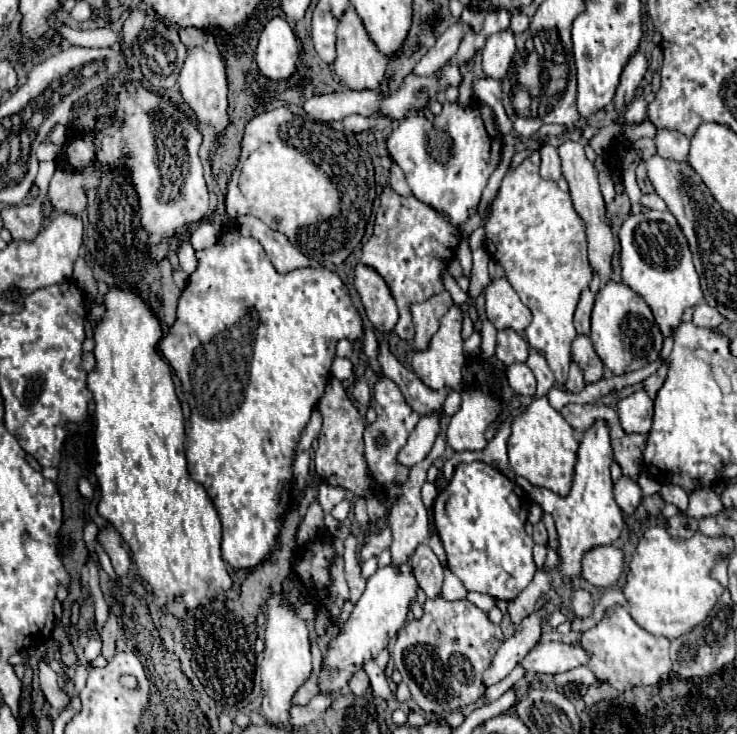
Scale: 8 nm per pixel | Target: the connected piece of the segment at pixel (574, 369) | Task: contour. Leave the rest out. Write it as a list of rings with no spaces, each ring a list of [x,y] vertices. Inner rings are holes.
[[[571,362],[571,370],[569,370],[569,378],[565,382],[565,390],[567,392],[579,392],[583,386],[585,386],[585,380],[583,380],[581,370],[575,362]]]

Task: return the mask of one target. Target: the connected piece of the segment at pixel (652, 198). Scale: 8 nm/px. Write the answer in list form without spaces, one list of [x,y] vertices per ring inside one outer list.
[[[655,192],[653,194],[645,194],[641,198],[641,204],[647,206],[647,208],[651,208],[651,210],[667,210],[667,204]]]

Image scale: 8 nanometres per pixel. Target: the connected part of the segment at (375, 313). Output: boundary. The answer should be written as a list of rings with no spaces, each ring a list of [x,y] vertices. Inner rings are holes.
[[[357,264],[355,268],[355,288],[365,306],[365,314],[369,322],[379,332],[391,332],[399,320],[395,300],[383,282],[383,278],[365,264]]]

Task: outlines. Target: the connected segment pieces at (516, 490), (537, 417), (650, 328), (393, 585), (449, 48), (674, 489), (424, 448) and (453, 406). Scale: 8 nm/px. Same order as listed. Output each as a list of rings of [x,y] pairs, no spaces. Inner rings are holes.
[[[485,462],[459,464],[455,468],[451,482],[447,484],[445,490],[439,492],[433,504],[433,518],[435,518],[437,534],[447,552],[449,570],[463,582],[467,590],[489,594],[495,600],[511,602],[527,588],[527,584],[533,580],[533,574],[537,572],[537,566],[533,562],[535,542],[525,532],[529,508],[531,508],[529,494],[523,492],[513,480],[509,480],[497,468]]]
[[[539,398],[527,406],[525,414],[513,420],[511,430],[513,432],[507,442],[507,450],[509,466],[513,468],[513,472],[517,476],[527,478],[533,486],[545,486],[547,490],[559,496],[567,496],[573,482],[573,468],[577,462],[579,442],[565,418],[551,408],[547,398]]]
[[[609,282],[599,290],[595,298],[595,308],[591,314],[589,338],[599,358],[613,374],[633,372],[643,368],[647,362],[659,360],[661,346],[663,346],[663,334],[653,320],[651,308],[629,286],[617,284],[617,282]]]
[[[411,562],[377,568],[377,572],[367,580],[367,588],[359,598],[359,602],[355,604],[351,618],[337,634],[337,638],[329,644],[329,654],[323,662],[323,670],[319,676],[321,692],[333,692],[333,690],[345,688],[353,672],[361,668],[361,662],[367,658],[375,658],[389,644],[389,640],[405,626],[405,620],[407,620],[411,602],[417,596],[417,590],[419,590],[419,584],[413,578]]]
[[[455,22],[453,26],[449,26],[435,42],[435,46],[417,62],[415,66],[415,74],[419,76],[429,76],[433,74],[435,70],[439,70],[449,58],[455,56],[457,48],[459,48],[459,42],[461,42],[461,36],[469,32],[469,26],[461,24],[461,22]]]
[[[663,484],[663,490],[659,494],[661,494],[661,498],[663,498],[665,504],[673,504],[679,510],[687,508],[687,494],[683,492],[681,487],[674,484]]]
[[[423,416],[417,428],[411,432],[407,444],[399,450],[397,462],[411,468],[419,464],[433,448],[433,442],[439,434],[439,418],[437,416]]]
[[[457,390],[449,392],[449,394],[447,394],[447,400],[445,400],[445,404],[443,404],[443,412],[445,412],[447,416],[453,416],[453,414],[459,410],[459,406],[461,406],[461,394],[459,394]]]

